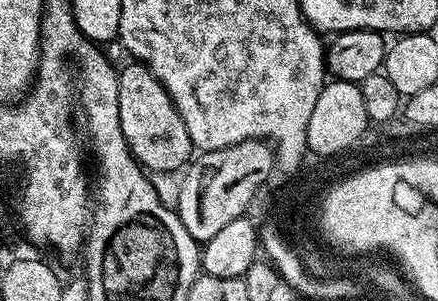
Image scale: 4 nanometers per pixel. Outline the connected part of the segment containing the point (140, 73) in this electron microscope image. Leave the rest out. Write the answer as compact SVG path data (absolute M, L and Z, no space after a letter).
M134 60L128 63L127 67L119 70L117 80L117 112L121 112L121 132L127 141L127 148L144 171L151 174L175 174L182 171L193 158L189 128L185 128L185 120L181 120L181 112L177 112L169 92L161 84L161 80L153 76L150 68Z

